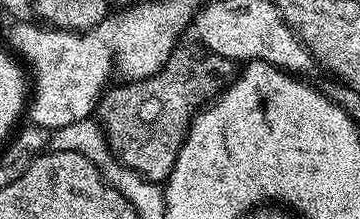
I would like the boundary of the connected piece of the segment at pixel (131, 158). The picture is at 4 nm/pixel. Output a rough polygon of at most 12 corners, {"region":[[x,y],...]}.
{"region":[[178,46],[114,83],[95,116],[110,150],[168,181],[194,116],[238,61]]}

